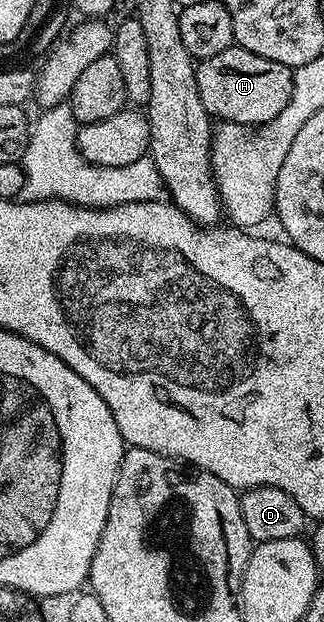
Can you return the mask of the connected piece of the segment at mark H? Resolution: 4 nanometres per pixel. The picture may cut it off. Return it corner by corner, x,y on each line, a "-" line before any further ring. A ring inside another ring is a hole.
234,44
219,52
219,56
200,59
196,68
199,100
203,100
203,108
208,112
210,119
256,128
275,120
291,100
294,71
275,60
267,60
255,52
247,52
247,48
242,46

